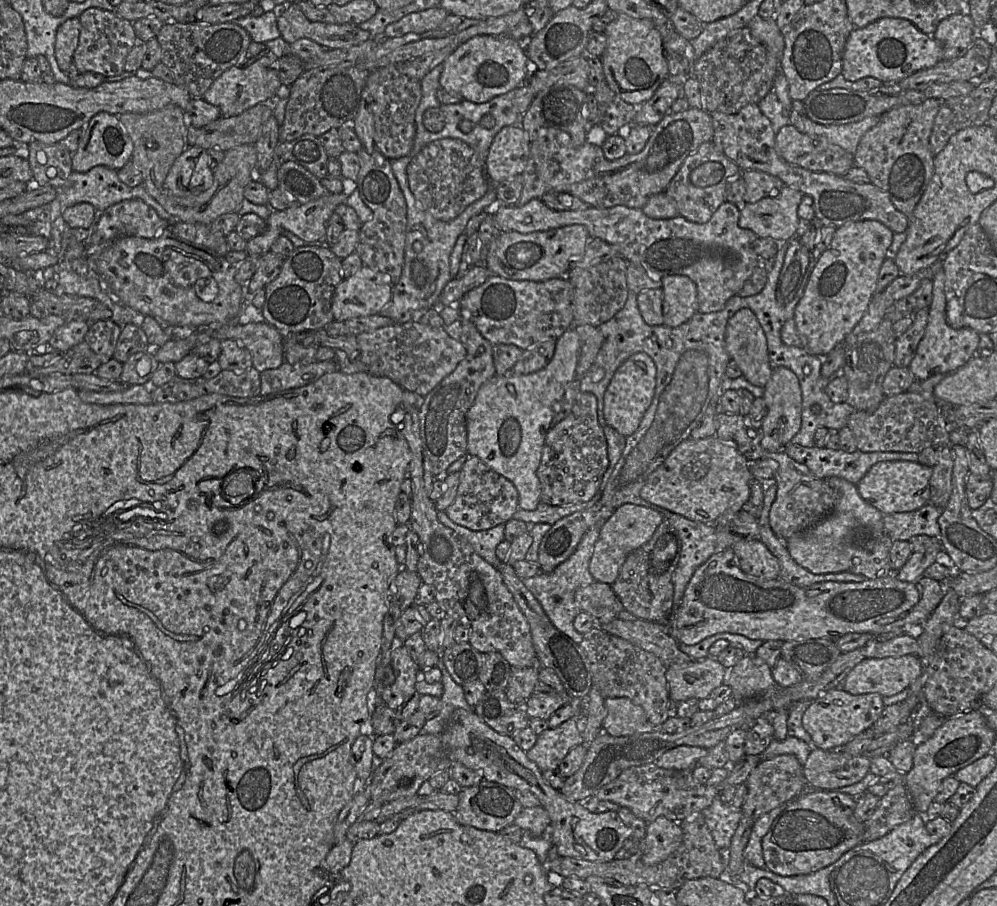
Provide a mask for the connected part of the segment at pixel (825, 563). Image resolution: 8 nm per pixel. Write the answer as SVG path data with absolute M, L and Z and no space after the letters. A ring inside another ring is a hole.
M838 476L826 480L837 495L834 508L816 524L786 541L791 557L813 574L849 571L855 556L856 533L863 530L875 538L883 536L884 532L883 513L860 496L857 485Z

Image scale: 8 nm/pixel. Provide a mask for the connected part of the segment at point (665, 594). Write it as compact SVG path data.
M664 518L652 538L628 554L616 581L612 584L624 610L638 619L663 624L667 628L674 609L672 577L680 560L681 549L678 531Z

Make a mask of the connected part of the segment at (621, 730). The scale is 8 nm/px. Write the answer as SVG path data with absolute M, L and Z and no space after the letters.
M626 697L606 698L607 715L602 729L612 736L626 736L655 729L644 709Z

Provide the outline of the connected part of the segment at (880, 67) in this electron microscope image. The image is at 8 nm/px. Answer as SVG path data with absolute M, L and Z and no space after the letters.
M884 17L865 27L855 27L851 31L842 55L841 74L849 81L874 77L883 84L897 83L914 72L930 68L942 60L943 48L933 36L923 33L909 20Z

